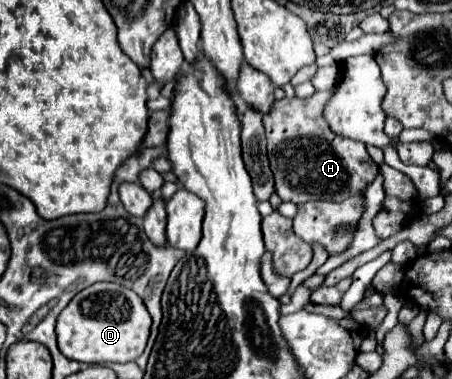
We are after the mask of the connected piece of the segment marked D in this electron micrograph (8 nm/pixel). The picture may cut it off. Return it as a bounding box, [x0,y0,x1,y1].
[57,281,151,363]

